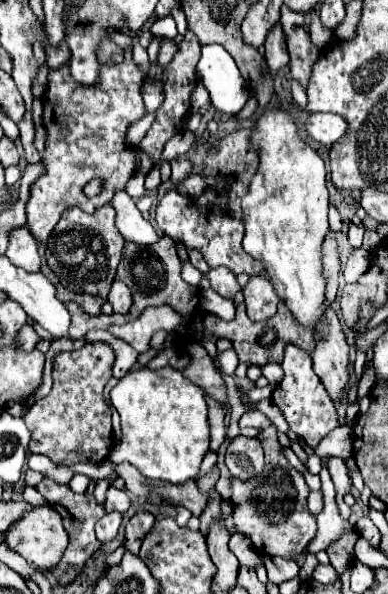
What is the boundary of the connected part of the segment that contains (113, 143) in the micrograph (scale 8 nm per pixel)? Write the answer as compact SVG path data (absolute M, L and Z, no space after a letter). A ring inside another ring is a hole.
M131 47L123 49L123 63L99 65L99 79L93 87L73 81L69 73L69 63L61 65L59 69L51 69L47 79L49 79L47 93L43 97L43 125L47 129L47 143L45 143L45 151L41 153L41 163L45 167L45 173L31 185L29 201L27 201L27 227L33 233L33 237L39 241L47 241L57 221L61 219L61 213L67 207L77 205L85 213L93 213L95 209L111 203L115 191L125 189L125 183L135 173L135 149L125 143L125 135L131 123L139 121L147 113L141 97L145 75L141 67L133 61ZM95 177L103 179L103 191L97 197L85 197L83 187Z

